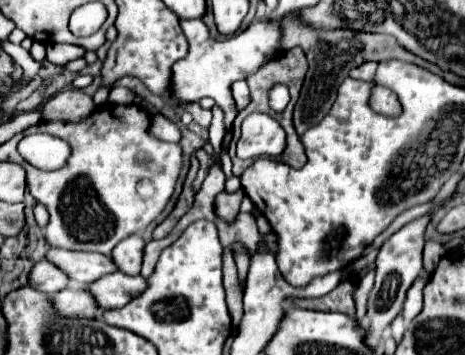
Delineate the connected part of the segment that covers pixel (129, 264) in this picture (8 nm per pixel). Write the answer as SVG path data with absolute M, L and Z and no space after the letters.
M137 234L123 240L111 254L117 270L127 276L137 276L139 268L141 268L141 258L143 258L143 246L145 246L145 242Z

